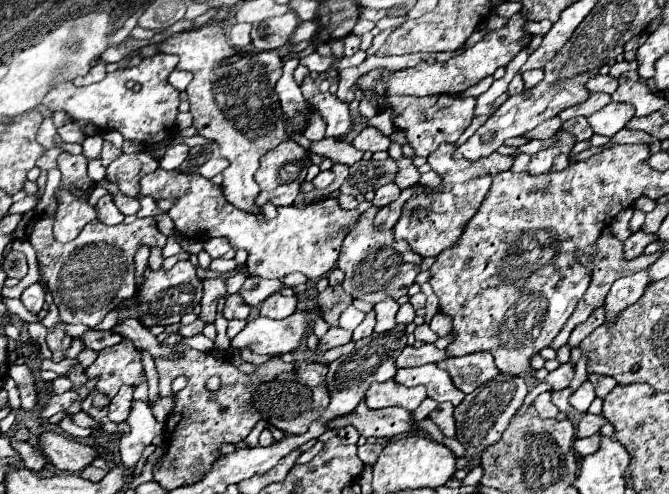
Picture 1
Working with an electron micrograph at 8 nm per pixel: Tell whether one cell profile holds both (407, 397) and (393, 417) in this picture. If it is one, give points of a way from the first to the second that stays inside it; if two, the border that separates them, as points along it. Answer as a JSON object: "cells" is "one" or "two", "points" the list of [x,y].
{"cells":"two","points":[[365,401],[365,404],[370,409],[399,407],[406,408],[409,412],[412,413]]}

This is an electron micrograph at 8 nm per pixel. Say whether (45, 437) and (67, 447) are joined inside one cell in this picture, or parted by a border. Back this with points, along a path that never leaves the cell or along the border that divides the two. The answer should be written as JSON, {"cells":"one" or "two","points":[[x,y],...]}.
{"cells":"one","points":[[56,441]]}

